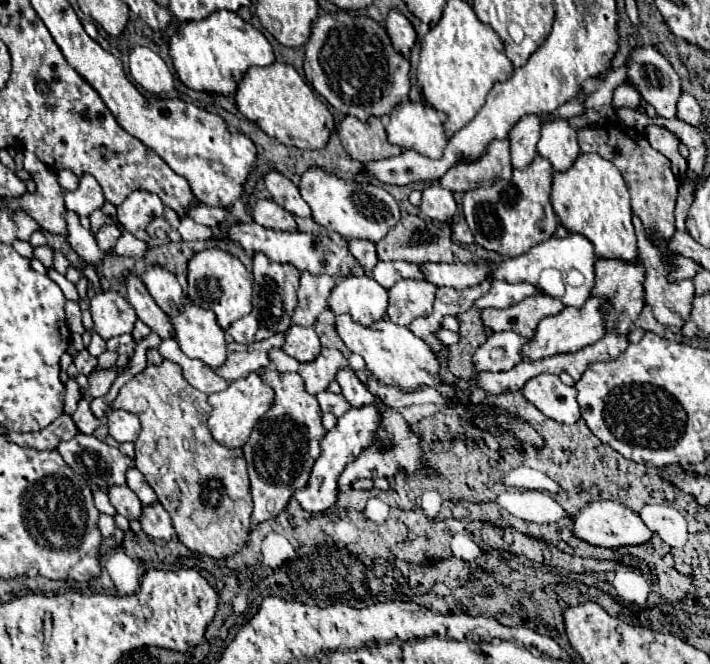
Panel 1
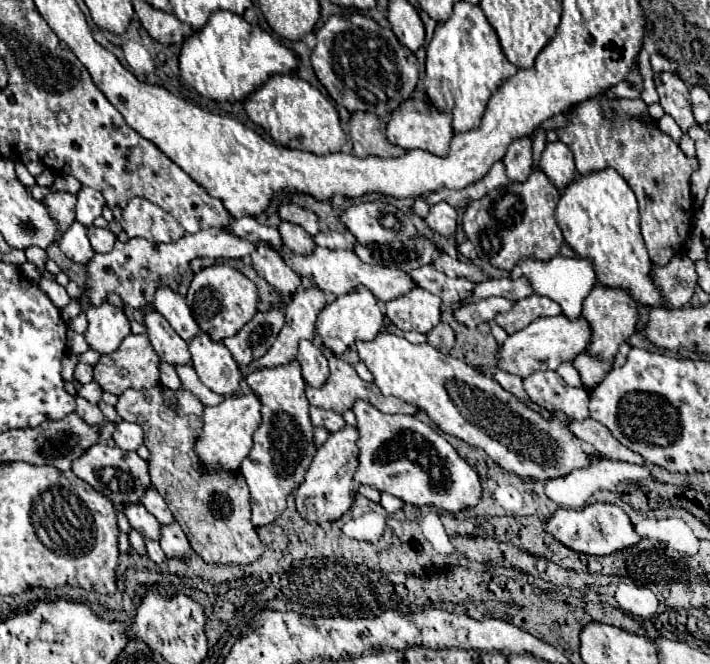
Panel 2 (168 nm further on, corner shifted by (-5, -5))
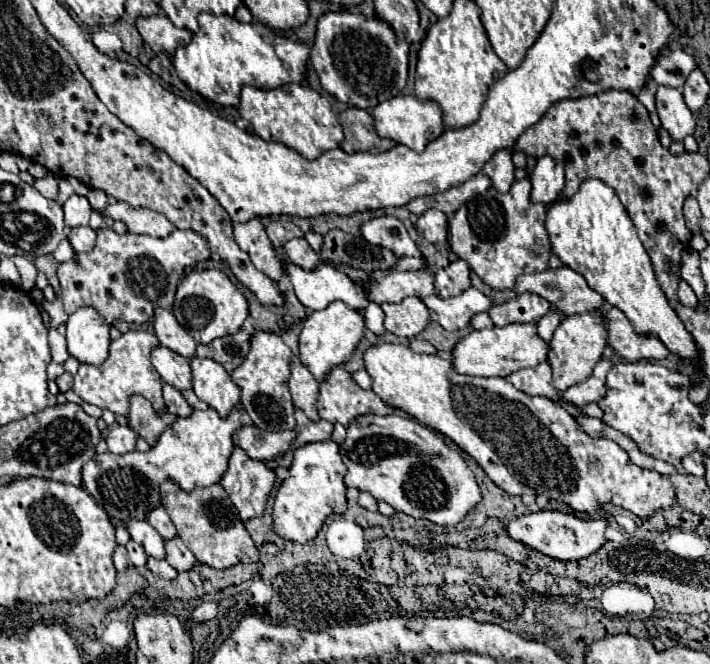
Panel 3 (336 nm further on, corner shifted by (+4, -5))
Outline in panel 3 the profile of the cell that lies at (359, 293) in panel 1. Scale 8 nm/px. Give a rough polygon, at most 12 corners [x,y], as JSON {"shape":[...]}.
{"shape":[[342,302],[312,312],[300,362],[322,382],[352,358],[364,318]]}

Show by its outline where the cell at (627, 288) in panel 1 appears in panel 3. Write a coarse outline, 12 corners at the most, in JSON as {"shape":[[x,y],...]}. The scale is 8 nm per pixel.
{"shape":[[598,312],[566,316],[548,350],[558,392],[584,382],[606,348]]}

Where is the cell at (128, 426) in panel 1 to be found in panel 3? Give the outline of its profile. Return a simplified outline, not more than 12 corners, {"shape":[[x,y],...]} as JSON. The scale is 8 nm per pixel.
{"shape":[[126,424],[110,428],[106,438],[112,454],[136,448],[136,432]]}

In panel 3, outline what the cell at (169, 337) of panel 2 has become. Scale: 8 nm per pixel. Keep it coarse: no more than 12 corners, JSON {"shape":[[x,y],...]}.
{"shape":[[158,346],[152,364],[166,384],[192,388],[188,358]]}

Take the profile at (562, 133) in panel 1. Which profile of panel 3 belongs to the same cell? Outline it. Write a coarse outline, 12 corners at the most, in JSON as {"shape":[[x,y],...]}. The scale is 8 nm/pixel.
{"shape":[[542,156],[530,176],[532,202],[550,206],[564,188],[564,168]]}

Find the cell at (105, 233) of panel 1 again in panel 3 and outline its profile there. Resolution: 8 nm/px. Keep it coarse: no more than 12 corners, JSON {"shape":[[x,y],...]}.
{"shape":[[90,226],[70,228],[68,238],[74,252],[94,248],[96,232]]}

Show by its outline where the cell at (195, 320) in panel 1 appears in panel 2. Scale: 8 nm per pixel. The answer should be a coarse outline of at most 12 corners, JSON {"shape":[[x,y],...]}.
{"shape":[[207,332],[189,342],[207,388],[237,394],[241,372],[223,342]]}

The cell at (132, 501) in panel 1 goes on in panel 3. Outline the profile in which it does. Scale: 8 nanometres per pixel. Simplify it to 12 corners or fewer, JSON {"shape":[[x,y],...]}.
{"shape":[[130,520],[130,536],[152,558],[166,556],[162,536],[148,522]]}

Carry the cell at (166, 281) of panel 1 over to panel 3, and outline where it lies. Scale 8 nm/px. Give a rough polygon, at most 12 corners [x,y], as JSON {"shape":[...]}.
{"shape":[[158,308],[154,332],[162,346],[192,358],[196,342],[170,310]]}

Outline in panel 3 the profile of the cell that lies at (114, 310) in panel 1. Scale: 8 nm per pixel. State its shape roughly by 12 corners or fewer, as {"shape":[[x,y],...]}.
{"shape":[[94,308],[68,316],[68,354],[100,366],[110,328]]}

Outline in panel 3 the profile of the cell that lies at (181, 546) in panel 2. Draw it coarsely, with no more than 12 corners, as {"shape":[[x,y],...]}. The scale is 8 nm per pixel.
{"shape":[[180,538],[166,542],[166,562],[178,572],[198,564]]}

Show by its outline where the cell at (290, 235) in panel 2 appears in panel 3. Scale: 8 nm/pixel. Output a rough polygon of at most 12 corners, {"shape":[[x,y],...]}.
{"shape":[[304,238],[286,244],[286,256],[292,264],[314,270],[320,254]]}

